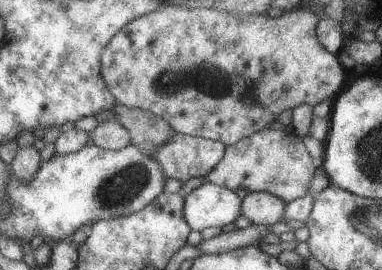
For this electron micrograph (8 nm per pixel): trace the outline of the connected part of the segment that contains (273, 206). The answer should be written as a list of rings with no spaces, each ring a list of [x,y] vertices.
[[[249,192],[241,199],[240,214],[252,224],[273,225],[281,221],[285,202],[265,192]]]

